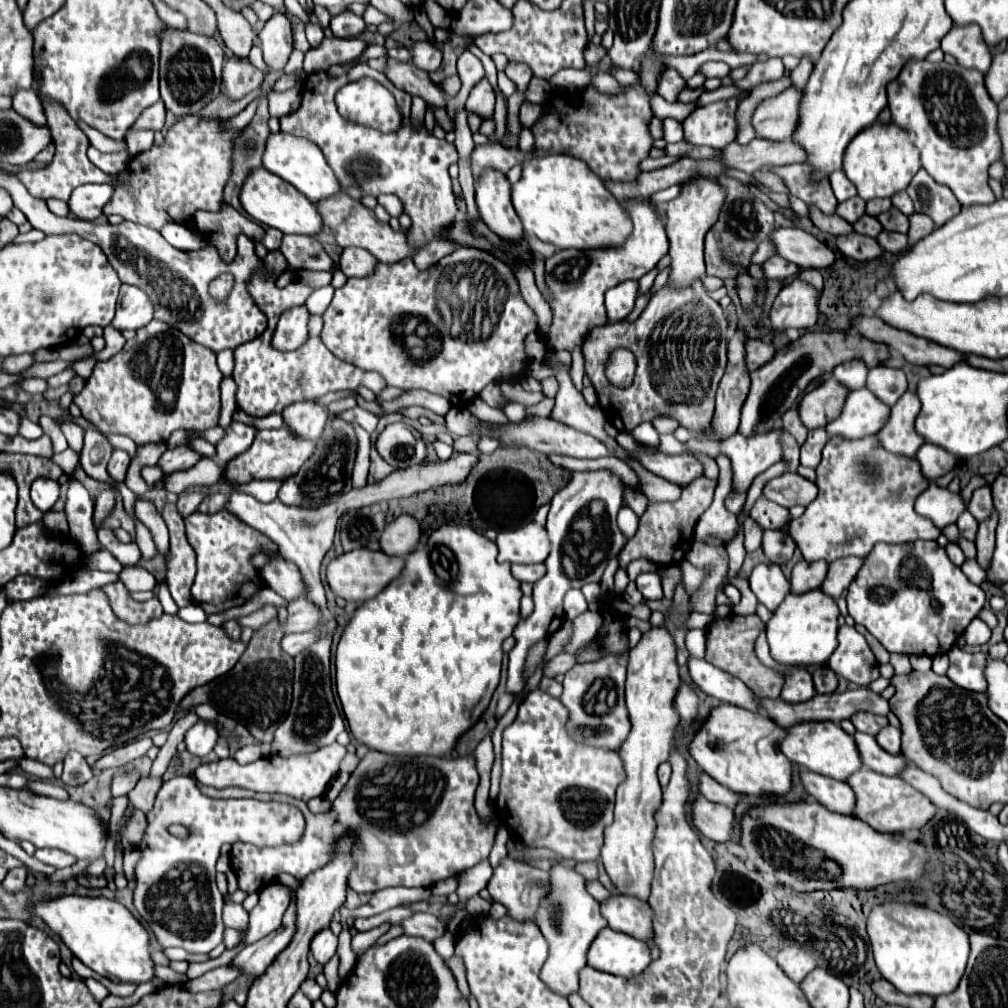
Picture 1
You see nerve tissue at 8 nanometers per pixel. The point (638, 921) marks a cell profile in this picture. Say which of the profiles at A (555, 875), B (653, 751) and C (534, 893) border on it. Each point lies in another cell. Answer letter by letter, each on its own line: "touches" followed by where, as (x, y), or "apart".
A: touches (603, 916)
B: touches (634, 896)
C: apart

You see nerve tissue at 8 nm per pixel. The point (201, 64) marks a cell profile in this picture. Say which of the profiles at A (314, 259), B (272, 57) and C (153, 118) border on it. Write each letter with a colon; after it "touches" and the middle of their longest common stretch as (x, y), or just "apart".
A: apart
B: apart
C: touches (163, 104)

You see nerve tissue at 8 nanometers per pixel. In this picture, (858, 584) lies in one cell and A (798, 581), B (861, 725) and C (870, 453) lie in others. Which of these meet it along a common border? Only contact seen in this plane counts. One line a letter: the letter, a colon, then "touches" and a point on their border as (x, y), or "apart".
A: apart
B: apart
C: touches (899, 543)

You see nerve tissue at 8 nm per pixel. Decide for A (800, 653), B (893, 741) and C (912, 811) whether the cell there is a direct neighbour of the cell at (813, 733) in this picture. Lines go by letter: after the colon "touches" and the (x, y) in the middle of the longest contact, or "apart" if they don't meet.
A: apart
B: apart
C: touches (854, 772)

